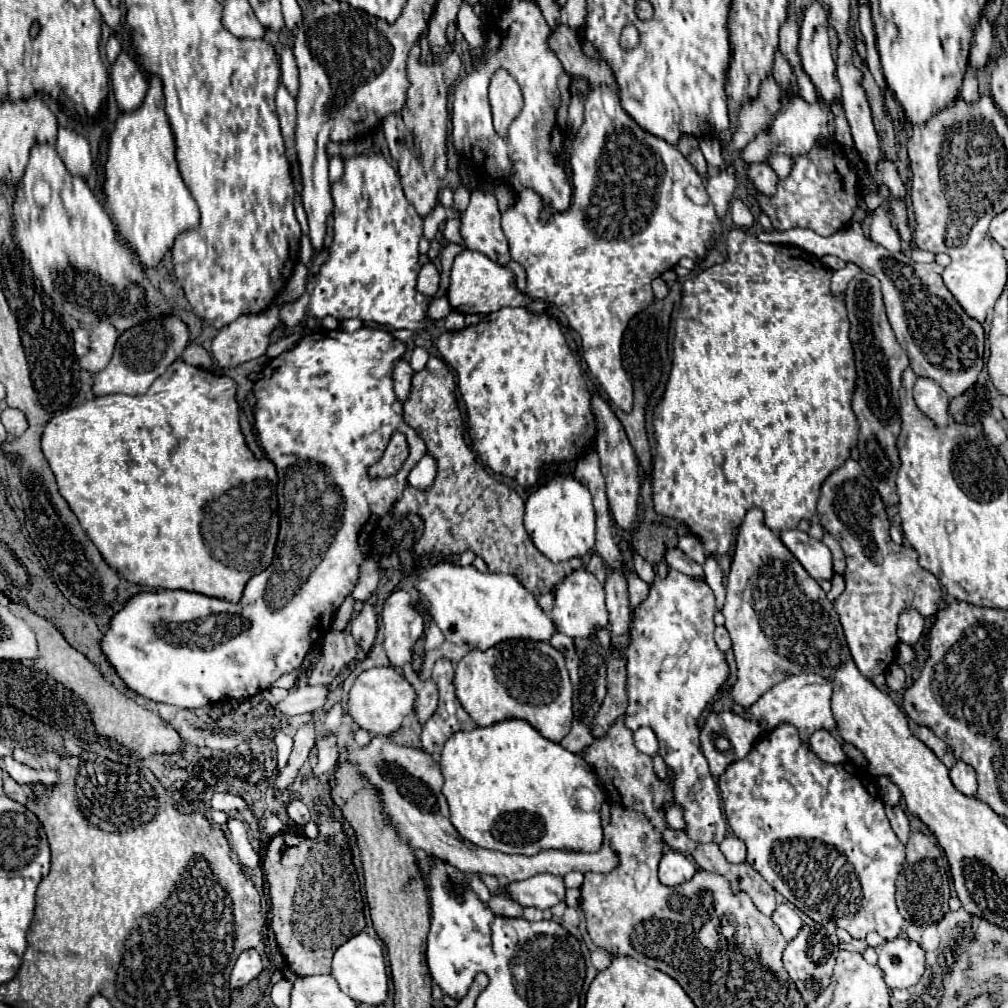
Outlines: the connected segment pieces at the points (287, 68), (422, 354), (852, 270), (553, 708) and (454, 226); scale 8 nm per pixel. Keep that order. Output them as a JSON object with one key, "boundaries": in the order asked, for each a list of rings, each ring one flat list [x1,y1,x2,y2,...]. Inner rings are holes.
{"boundaries":[[[286,46,282,50,282,84,288,88,288,92,296,98,298,96,298,68,292,50]],[[414,348,412,350,412,358,410,358,410,366,412,366,412,370,422,370,424,366,426,366,426,362,428,362,428,350,424,350,424,348]],[[848,262,846,268,836,270,834,276,832,276,832,292,834,292,834,294,842,294,842,292,846,290,848,282,850,282,856,274,860,274,860,272,862,272,862,270,860,270,854,262]],[[504,640,488,650,468,652,456,666,456,696,462,708,476,720,478,726,492,726,492,722,502,722,504,718,522,718,532,724,544,738,560,742,572,724,572,684,564,664,562,652,558,652,548,642,534,640]],[[448,218,444,222,444,238,446,238,446,242,454,242,454,244,464,246,464,240,460,234,460,218]]]}

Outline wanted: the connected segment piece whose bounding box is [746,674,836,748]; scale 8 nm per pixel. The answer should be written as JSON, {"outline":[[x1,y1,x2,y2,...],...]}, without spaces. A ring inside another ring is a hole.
{"outline":[[800,674,800,676,790,676,784,682,776,684,758,702,754,702,746,712,754,720,758,720,758,724,766,732,774,730,776,726,780,726,784,722,796,726,803,744,810,748,808,738,816,730,820,730,820,728,834,730,836,728,836,722,834,722,834,716,830,710,830,696,832,696,832,682,830,680,826,680,818,674]]}

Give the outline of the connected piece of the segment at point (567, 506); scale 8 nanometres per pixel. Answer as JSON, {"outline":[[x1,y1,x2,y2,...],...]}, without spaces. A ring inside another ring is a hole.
{"outline":[[554,468,544,470,542,480,526,500,524,526,532,536,534,546,552,562,586,556,596,540,596,514,588,488,580,484,572,472,560,474]]}

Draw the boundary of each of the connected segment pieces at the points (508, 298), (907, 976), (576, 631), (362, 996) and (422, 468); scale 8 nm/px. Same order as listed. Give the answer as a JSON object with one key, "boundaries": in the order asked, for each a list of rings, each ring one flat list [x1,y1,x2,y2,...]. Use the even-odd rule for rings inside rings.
{"boundaries":[[[464,248,452,264,450,270,450,286,448,286,448,302,452,310,460,314,490,314,506,306,526,306,530,298,516,288,516,278,510,268,498,266,488,256]],[[894,938,876,948,878,966,890,988,910,988,924,974,924,950,908,938]],[[586,568,574,570,554,588,554,606,550,614,554,628,570,638,586,638,592,630,600,626,608,626,608,610,604,606,604,588,596,580,592,572]],[[360,932,352,936,348,942,344,942,332,960,332,976,336,978,340,990,354,998,356,1002,364,1002,370,1006,378,1006,388,996,388,974,384,964,384,952,378,940,368,936,366,932]],[[426,454,408,474,408,484,412,484,414,488,428,488,432,486,434,476,436,476,436,460,430,454]]]}

